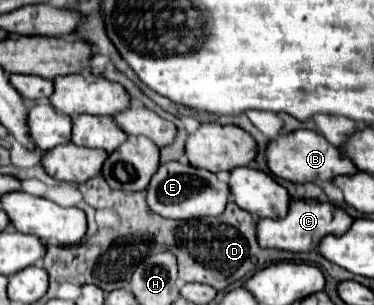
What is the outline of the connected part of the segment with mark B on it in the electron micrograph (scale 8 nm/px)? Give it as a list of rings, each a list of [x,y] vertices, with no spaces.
[[[296,130],[290,134],[282,134],[280,138],[274,138],[268,144],[266,160],[272,174],[276,174],[282,180],[300,182],[300,184],[318,182],[318,180],[330,182],[336,176],[348,176],[348,174],[358,172],[356,164],[352,164],[348,156],[342,156],[342,150],[338,146],[332,146],[322,134],[312,132],[312,130]]]

